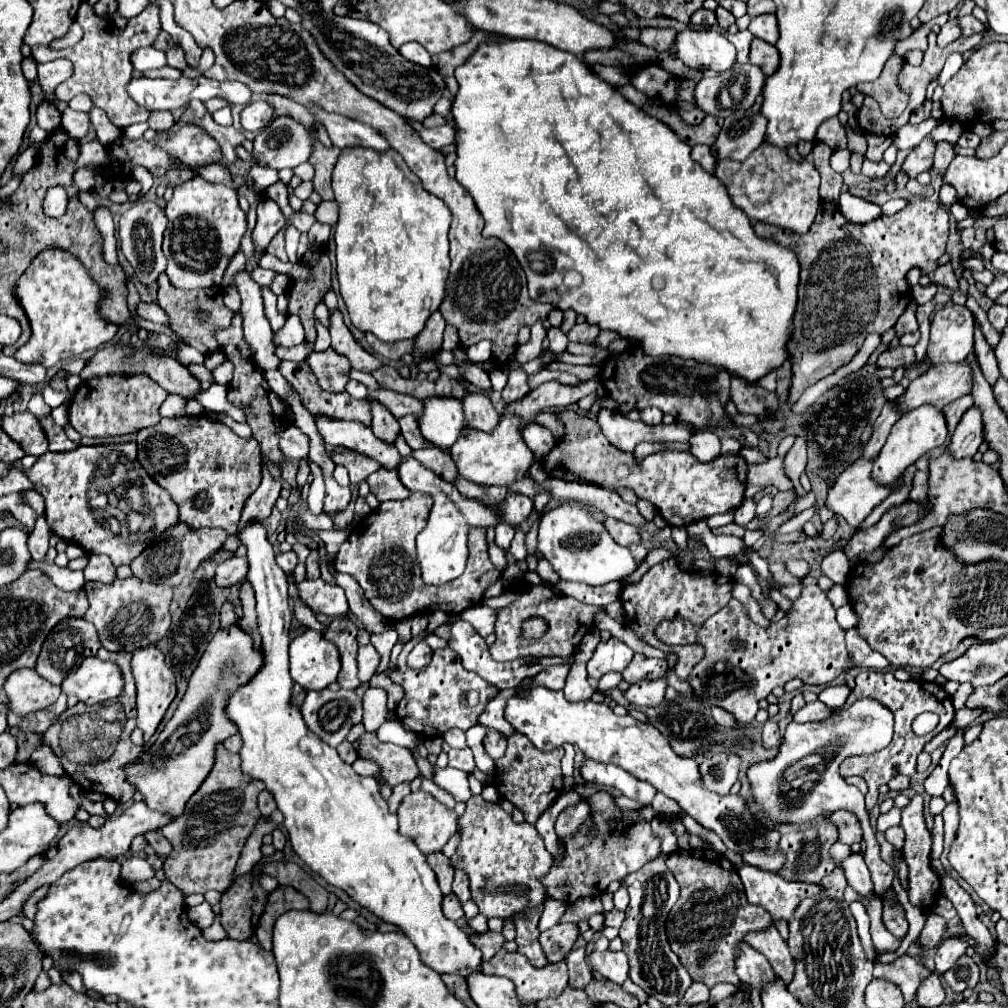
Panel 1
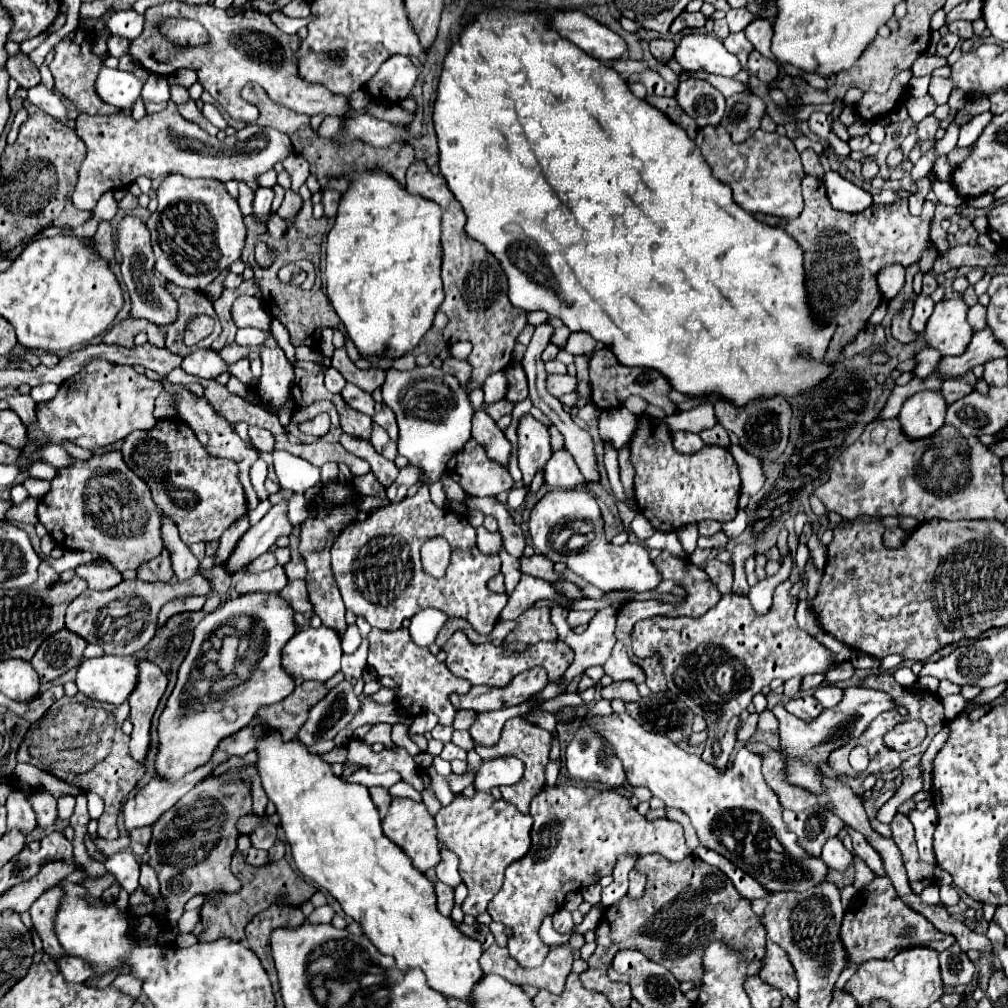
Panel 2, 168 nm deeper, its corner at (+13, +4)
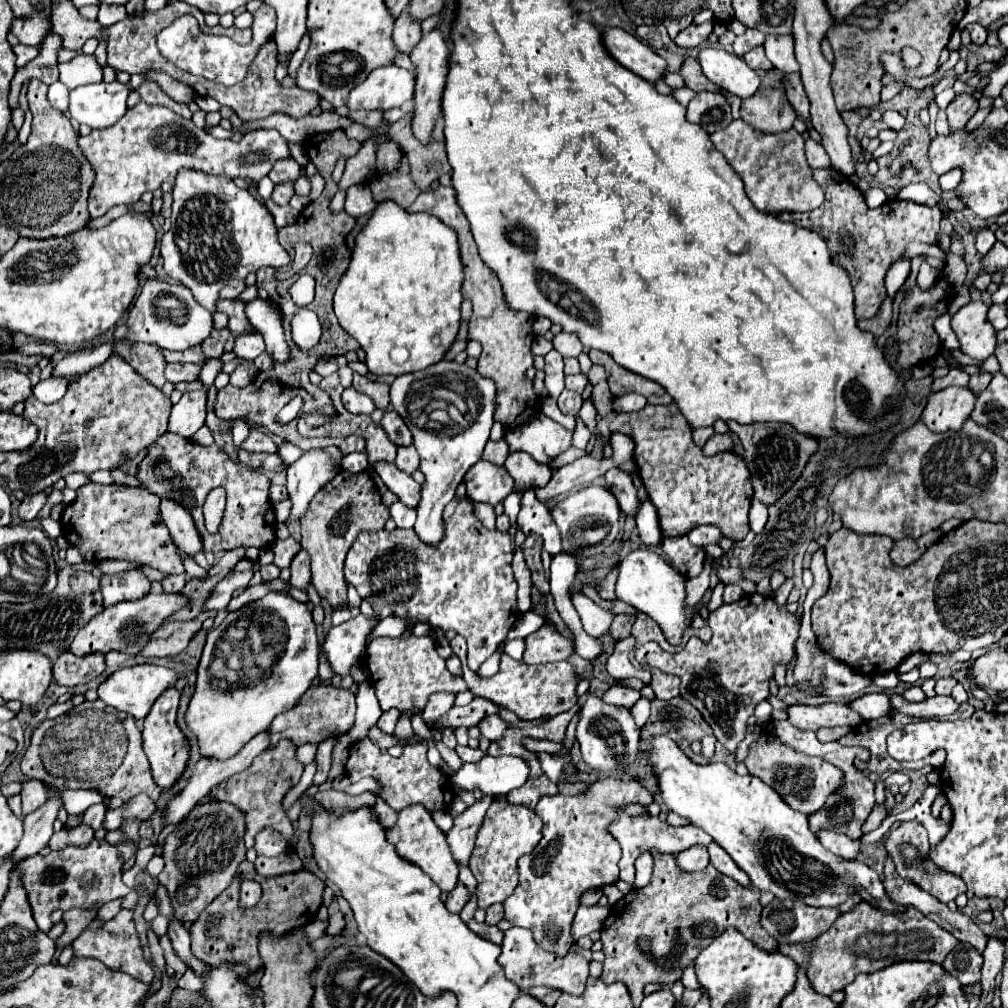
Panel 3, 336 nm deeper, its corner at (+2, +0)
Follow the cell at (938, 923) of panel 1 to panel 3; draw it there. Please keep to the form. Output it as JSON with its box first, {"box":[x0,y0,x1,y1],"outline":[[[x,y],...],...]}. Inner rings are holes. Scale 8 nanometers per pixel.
{"box":[778,901,957,995],"outline":[[[861,901],[853,911],[843,913],[835,925],[815,941],[811,951],[805,951],[801,945],[783,943],[778,943],[778,950],[795,963],[803,963],[811,985],[819,993],[831,995],[853,983],[859,973],[873,973],[899,961],[943,963],[957,943],[949,931],[943,931],[943,927],[927,919],[919,909],[907,905],[903,913],[885,913]]]}

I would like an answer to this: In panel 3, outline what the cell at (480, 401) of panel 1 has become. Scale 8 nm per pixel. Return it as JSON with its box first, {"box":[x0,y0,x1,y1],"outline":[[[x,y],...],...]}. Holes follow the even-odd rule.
{"box":[505,451,551,491],"outline":[[[517,451],[505,459],[505,469],[515,481],[515,491],[527,491],[531,487],[545,487],[551,479],[551,467],[537,463],[531,455]]]}

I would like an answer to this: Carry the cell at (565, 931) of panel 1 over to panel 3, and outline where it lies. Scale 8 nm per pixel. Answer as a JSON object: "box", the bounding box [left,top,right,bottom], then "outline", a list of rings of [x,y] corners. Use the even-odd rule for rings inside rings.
{"box":[571,905,609,941],"outline":[[[581,905],[577,909],[577,915],[575,915],[573,925],[571,925],[573,941],[589,935],[591,931],[601,931],[607,915],[609,915],[609,907],[599,907],[599,905],[585,907],[585,905]]]}

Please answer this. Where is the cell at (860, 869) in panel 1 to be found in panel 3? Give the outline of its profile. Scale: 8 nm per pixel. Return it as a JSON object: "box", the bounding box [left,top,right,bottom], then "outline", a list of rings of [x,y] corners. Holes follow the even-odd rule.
{"box":[817,831,859,859],"outline":[[[819,831],[817,837],[825,849],[829,849],[831,853],[843,859],[855,859],[859,853],[859,841],[849,839],[847,835],[841,835],[835,831]]]}

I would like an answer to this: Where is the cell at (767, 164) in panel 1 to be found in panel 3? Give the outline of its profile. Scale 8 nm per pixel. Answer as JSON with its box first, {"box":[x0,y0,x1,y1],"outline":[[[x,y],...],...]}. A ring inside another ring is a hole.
{"box":[711,119,823,213],"outline":[[[735,119],[725,129],[713,133],[711,141],[725,155],[733,171],[743,179],[745,193],[759,211],[805,213],[817,209],[823,203],[823,191],[811,177],[803,137],[795,129],[767,135],[749,127],[745,121]]]}

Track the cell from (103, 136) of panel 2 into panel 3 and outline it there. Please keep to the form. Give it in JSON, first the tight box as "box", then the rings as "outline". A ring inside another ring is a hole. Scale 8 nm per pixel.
{"box":[79,101,291,217],"outline":[[[143,101],[139,105],[127,109],[127,113],[113,127],[93,129],[87,137],[79,137],[79,147],[83,149],[87,161],[93,165],[93,169],[97,173],[95,183],[89,191],[89,213],[91,213],[91,217],[105,215],[107,209],[111,209],[113,205],[137,203],[141,193],[155,191],[161,187],[161,183],[173,185],[179,169],[195,169],[195,171],[207,173],[207,175],[227,175],[231,179],[241,177],[245,181],[257,183],[269,175],[273,163],[277,163],[279,159],[287,159],[287,155],[291,155],[287,141],[275,129],[251,131],[251,133],[243,135],[241,141],[217,139],[217,137],[209,135],[205,129],[195,127],[191,119],[183,119],[165,107],[147,105]]]}

